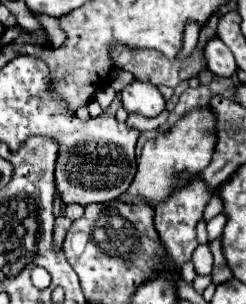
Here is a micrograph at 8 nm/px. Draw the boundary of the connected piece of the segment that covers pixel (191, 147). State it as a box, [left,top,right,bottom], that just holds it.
[120,106,216,204]

